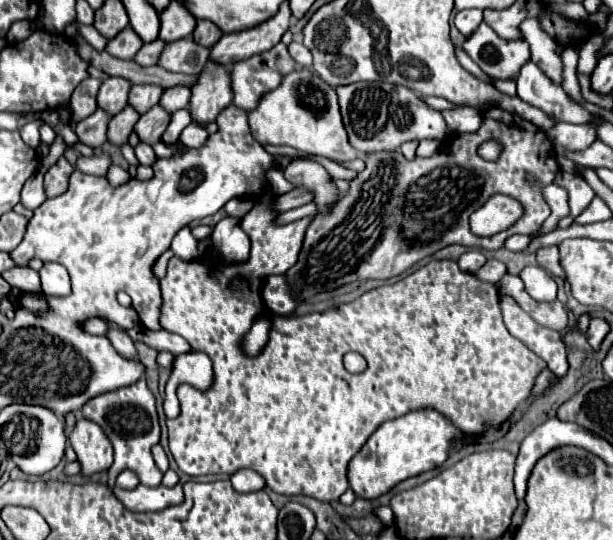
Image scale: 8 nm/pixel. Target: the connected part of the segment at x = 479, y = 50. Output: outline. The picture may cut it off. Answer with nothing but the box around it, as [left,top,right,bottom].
[462,22,530,78]

